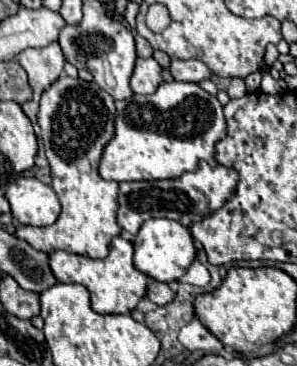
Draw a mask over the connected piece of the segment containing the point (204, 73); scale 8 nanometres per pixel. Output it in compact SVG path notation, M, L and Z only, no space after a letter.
M172 60L170 72L178 82L200 82L210 78L210 70L200 60Z

